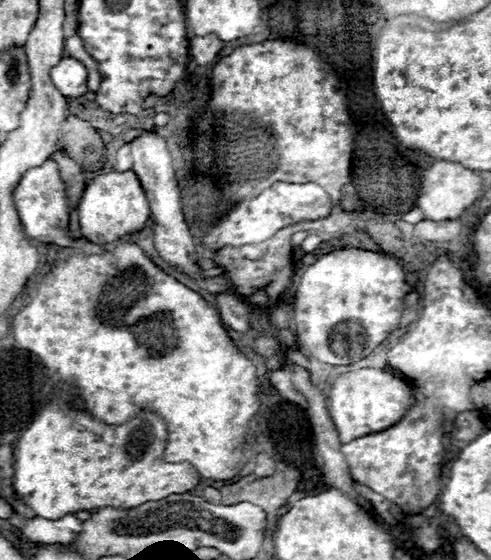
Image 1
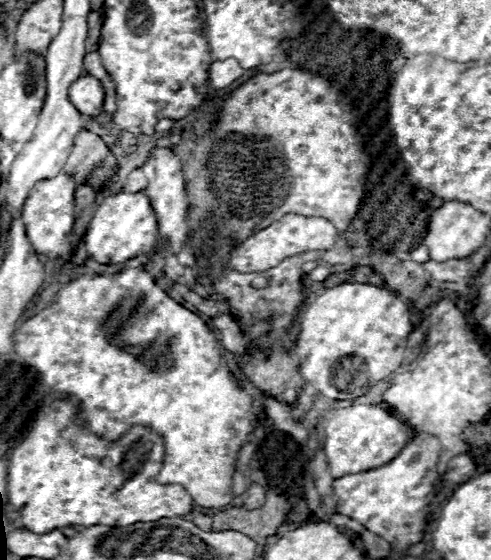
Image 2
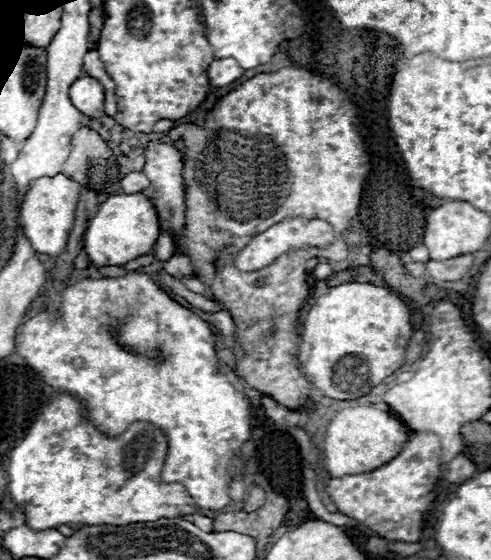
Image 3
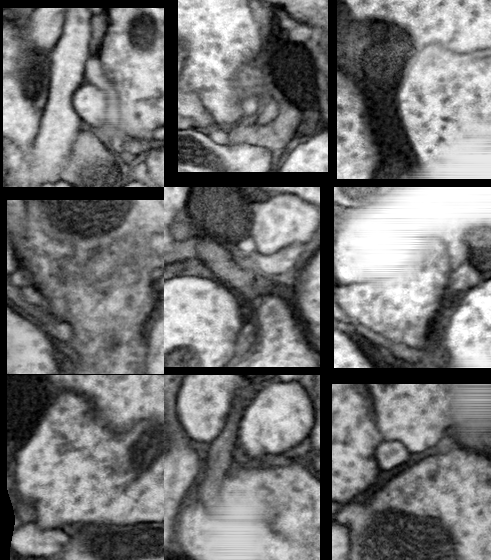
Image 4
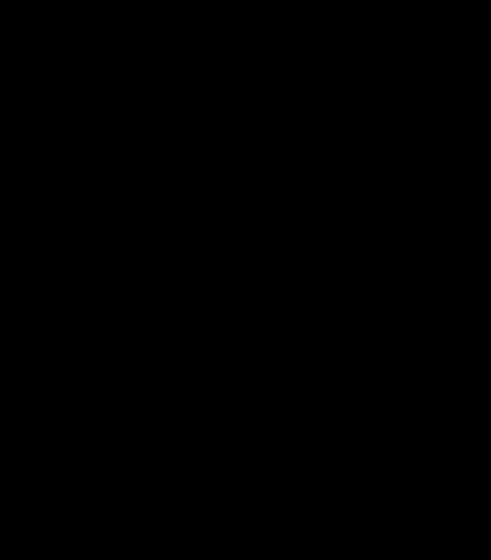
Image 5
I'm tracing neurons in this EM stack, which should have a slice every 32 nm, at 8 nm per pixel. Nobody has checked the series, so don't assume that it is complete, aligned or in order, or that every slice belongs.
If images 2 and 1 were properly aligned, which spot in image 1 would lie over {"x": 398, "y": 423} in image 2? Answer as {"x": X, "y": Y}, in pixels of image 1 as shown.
{"x": 402, "y": 385}

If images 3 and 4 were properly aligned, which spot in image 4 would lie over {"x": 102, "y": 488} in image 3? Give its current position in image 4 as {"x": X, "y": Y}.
{"x": 108, "y": 489}

